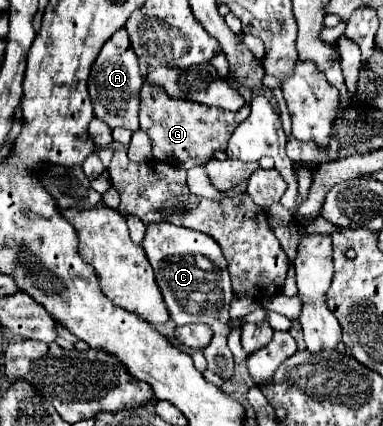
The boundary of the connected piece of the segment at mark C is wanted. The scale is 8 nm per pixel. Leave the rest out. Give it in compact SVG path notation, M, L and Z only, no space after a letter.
M153 223L147 227L143 249L147 253L149 263L153 265L157 285L165 295L165 303L175 325L207 323L213 329L213 341L203 349L207 367L221 379L229 381L235 371L233 355L227 349L229 303L233 299L233 289L225 257L221 255L221 249L217 247L215 239L205 233L183 229L171 223Z

